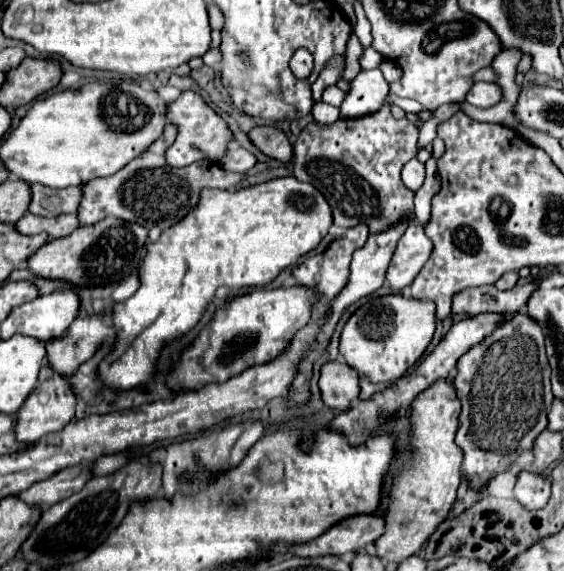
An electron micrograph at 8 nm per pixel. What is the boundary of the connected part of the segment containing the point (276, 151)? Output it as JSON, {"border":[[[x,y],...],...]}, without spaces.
{"border":[[[254,127],[248,131],[250,143],[260,149],[264,155],[288,163],[292,161],[292,145],[288,143],[286,135],[276,127]]]}

